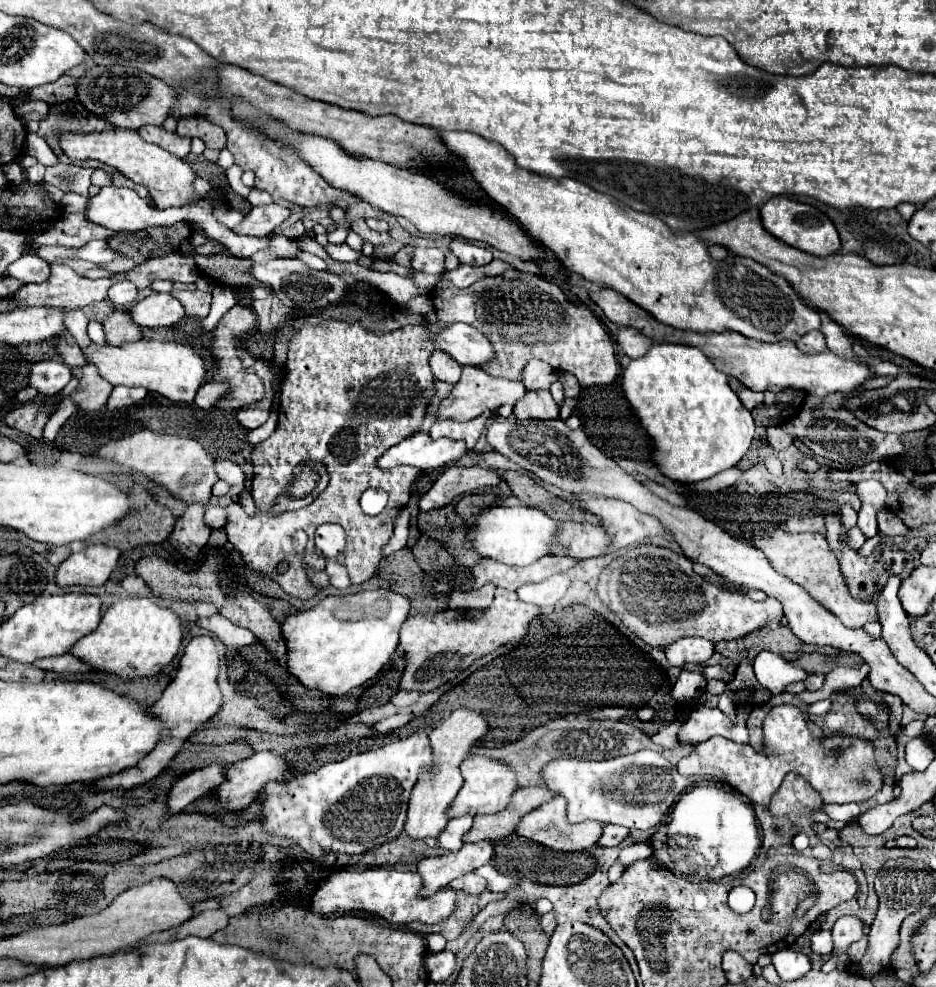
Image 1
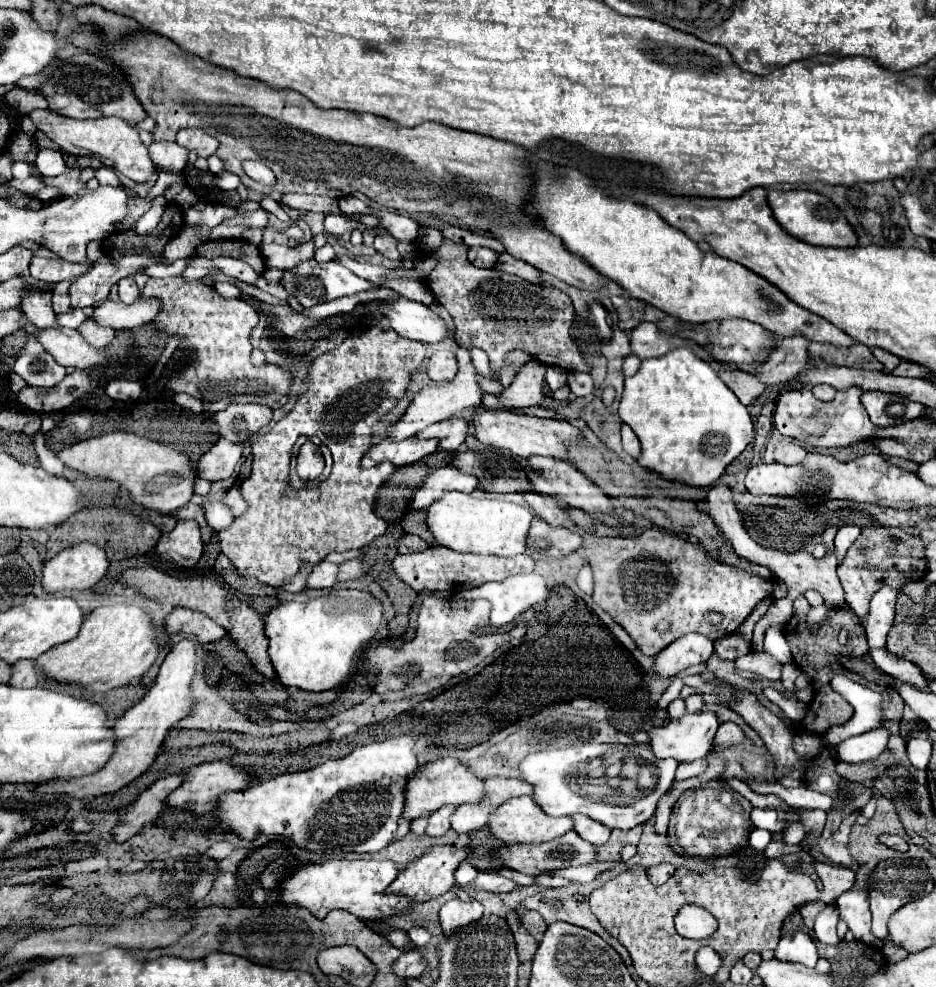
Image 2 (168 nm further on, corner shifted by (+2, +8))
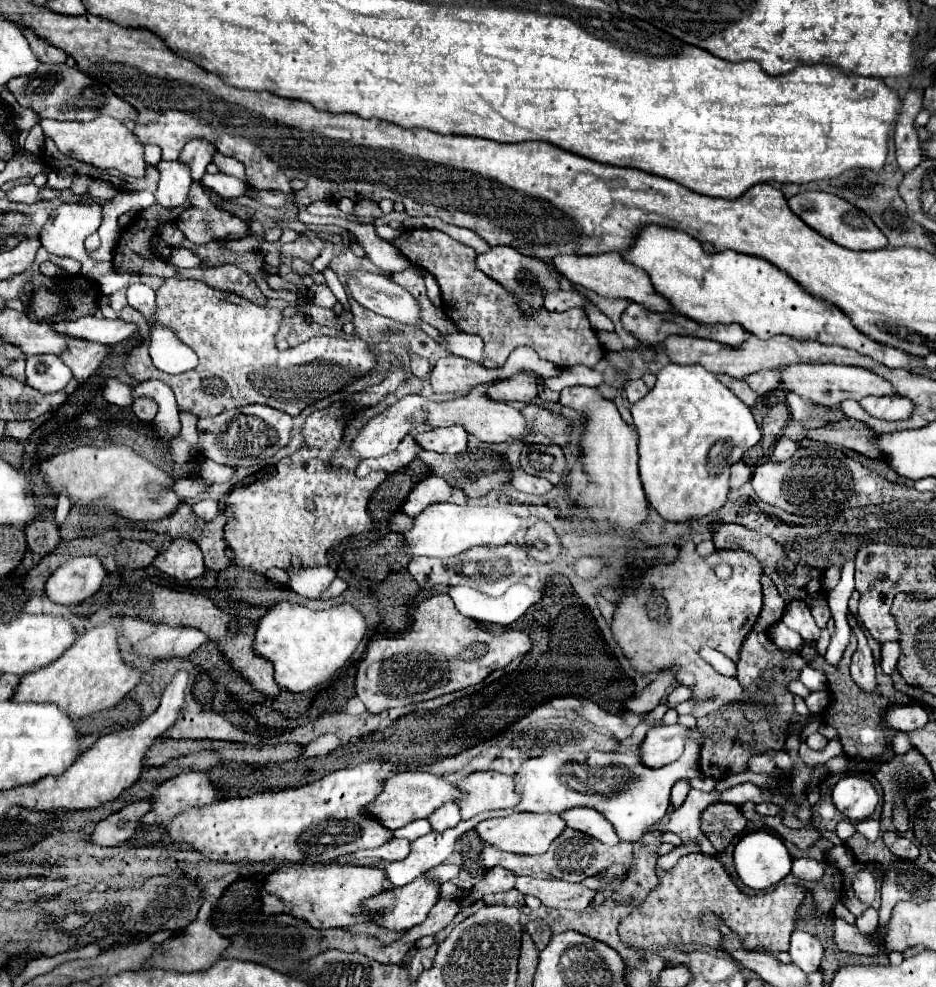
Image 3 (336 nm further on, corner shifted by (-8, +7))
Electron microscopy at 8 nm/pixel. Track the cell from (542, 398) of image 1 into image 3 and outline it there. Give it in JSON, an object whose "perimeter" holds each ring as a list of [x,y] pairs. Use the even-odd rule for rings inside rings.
{"perimeter":[[[517,373],[509,379],[499,379],[493,385],[485,389],[485,395],[495,401],[511,403],[529,403],[533,397],[537,397],[537,377],[527,373]]]}

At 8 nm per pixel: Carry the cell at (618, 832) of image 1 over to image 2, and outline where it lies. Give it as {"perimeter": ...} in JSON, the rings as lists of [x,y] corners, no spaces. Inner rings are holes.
{"perimeter":[[[575,814],[571,816],[575,820],[575,832],[583,836],[583,840],[591,842],[593,846],[601,846],[609,840],[609,834],[611,830],[605,828],[601,822],[589,818],[589,816],[583,816],[583,814]]]}

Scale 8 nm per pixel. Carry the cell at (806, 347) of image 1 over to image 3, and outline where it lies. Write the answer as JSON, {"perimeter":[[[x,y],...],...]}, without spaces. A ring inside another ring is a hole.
{"perimeter":[[[767,369],[767,371],[759,371],[759,373],[751,373],[751,377],[743,379],[757,395],[763,395],[767,391],[773,391],[777,387],[781,387],[779,381],[779,369]]]}

